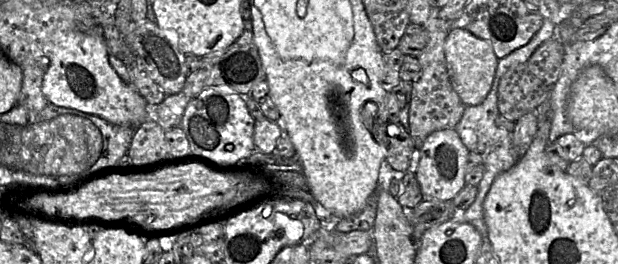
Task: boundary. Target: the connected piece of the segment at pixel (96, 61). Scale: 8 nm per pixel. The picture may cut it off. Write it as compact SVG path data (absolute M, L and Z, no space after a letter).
M78 30L63 32L52 46L42 81L48 103L97 115L115 125L137 127L151 117L151 107L131 84L124 83L108 61L109 51L102 35Z

